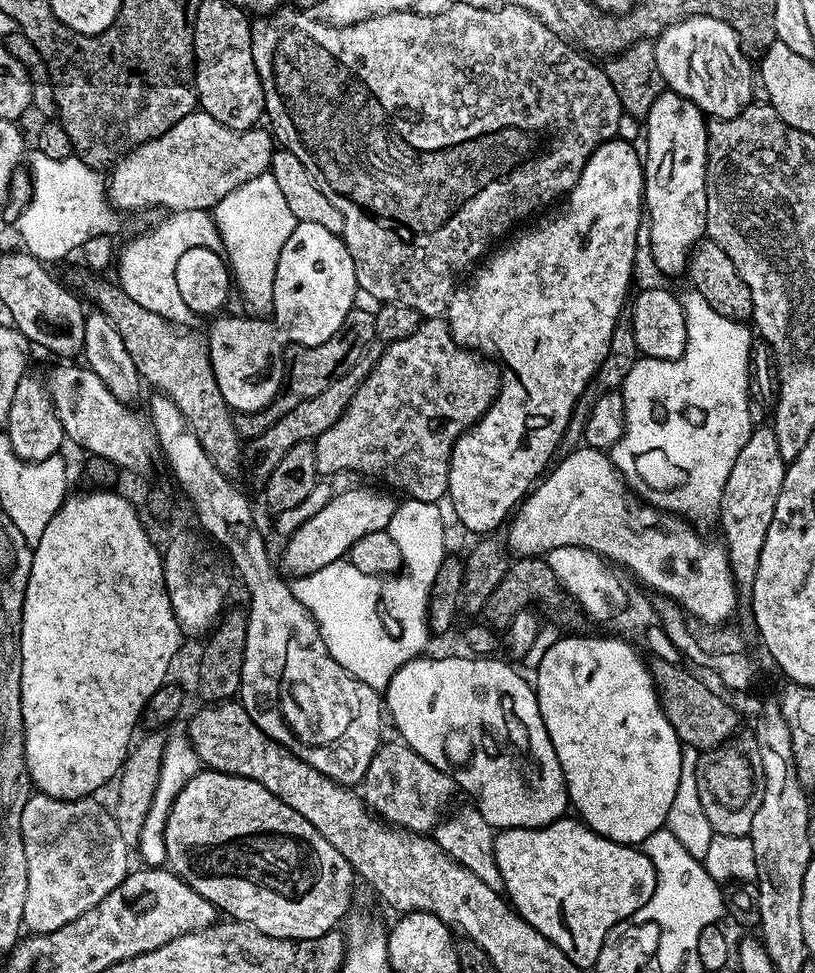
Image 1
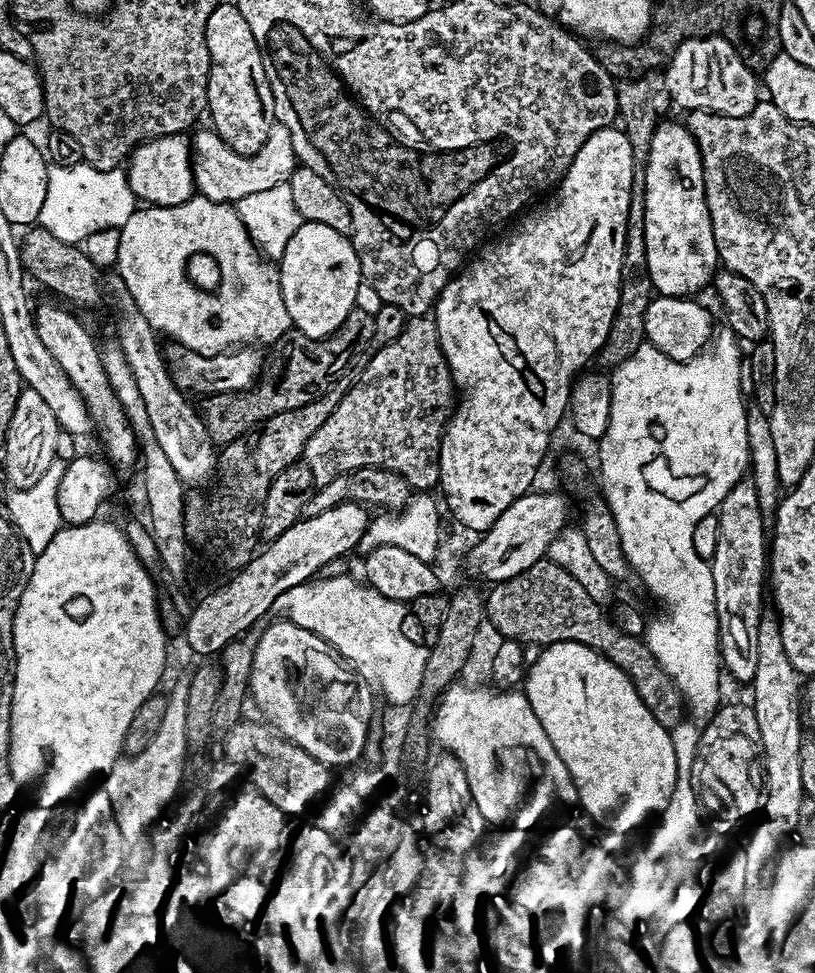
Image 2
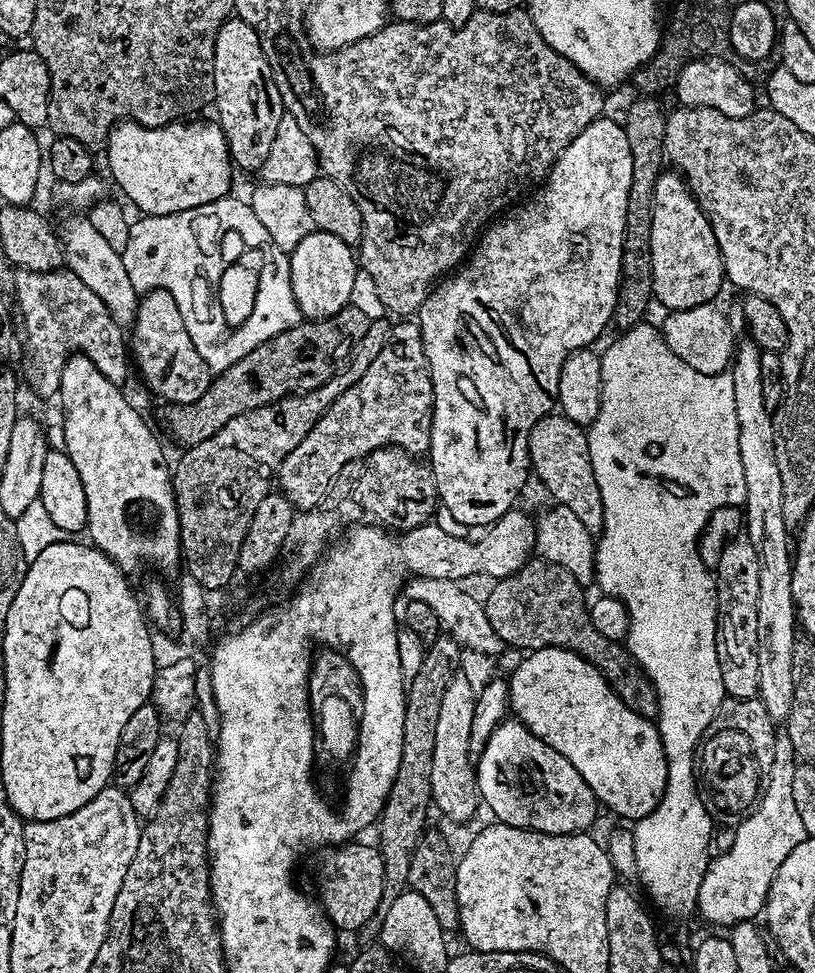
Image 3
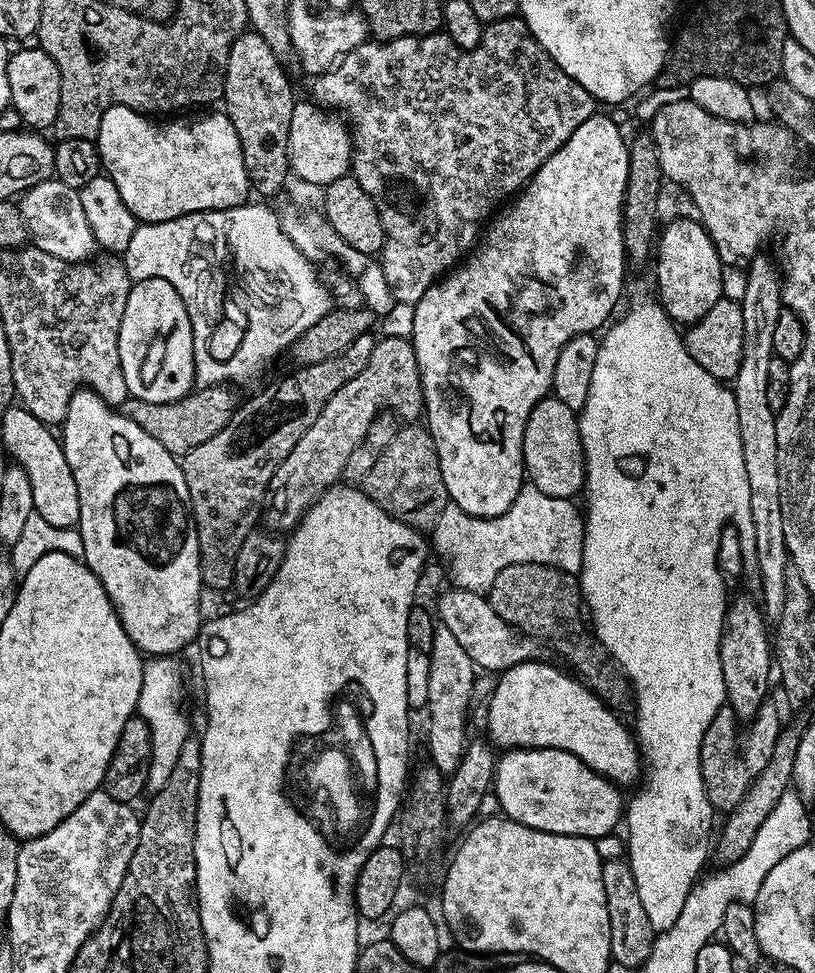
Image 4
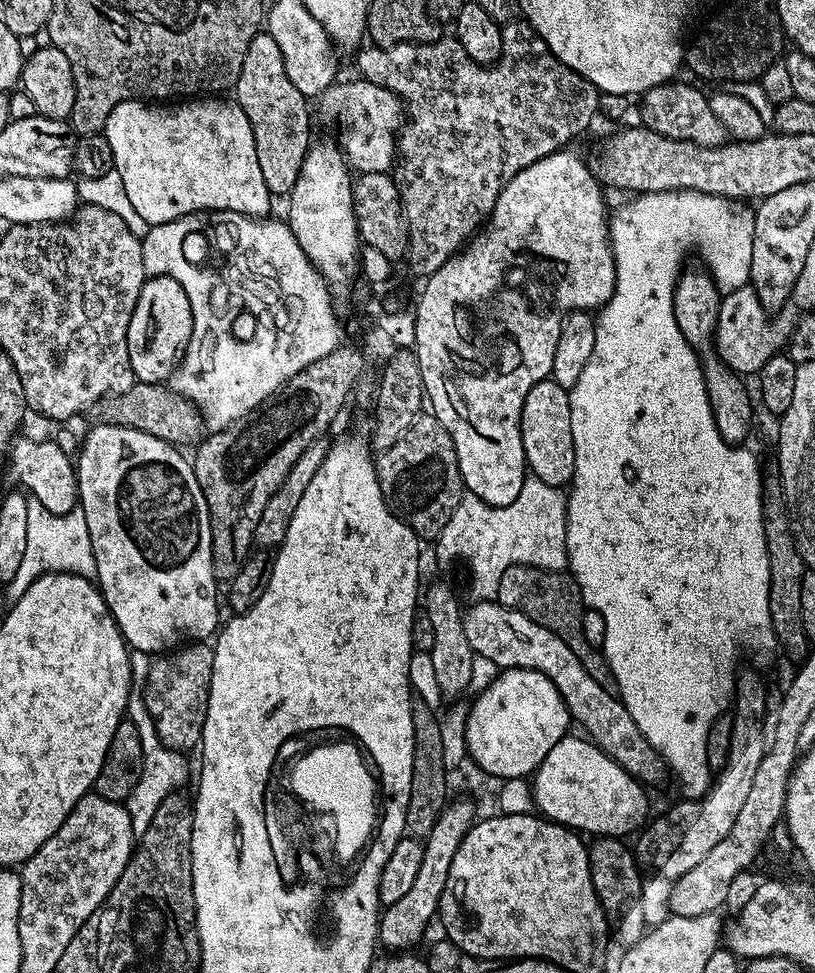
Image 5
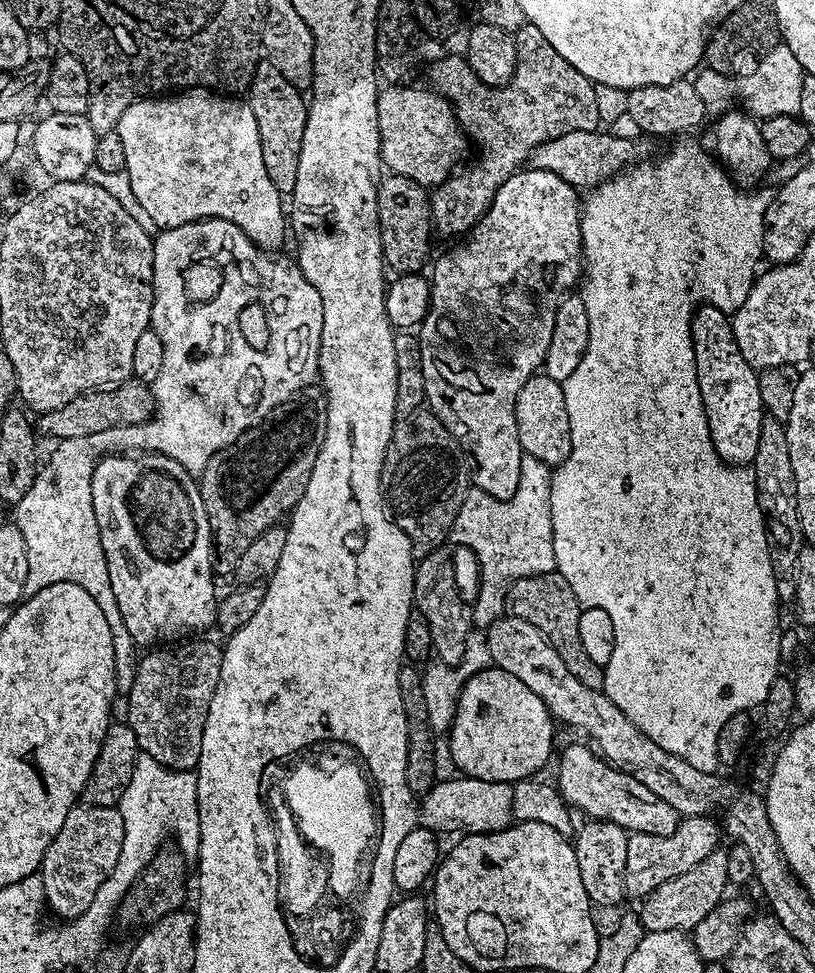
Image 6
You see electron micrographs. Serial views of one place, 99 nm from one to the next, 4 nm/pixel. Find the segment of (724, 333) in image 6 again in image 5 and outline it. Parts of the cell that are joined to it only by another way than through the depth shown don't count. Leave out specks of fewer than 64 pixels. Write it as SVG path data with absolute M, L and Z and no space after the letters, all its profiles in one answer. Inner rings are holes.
M707 270L700 272L681 271L680 279L676 281L674 290L674 322L678 330L682 330L682 338L702 361L704 381L706 382L706 394L710 398L710 406L714 414L714 422L718 426L718 432L722 434L724 441L733 446L745 443L748 431L752 428L752 400L744 389L744 384L737 373L731 372L718 358L714 347L716 339L716 327L718 326L718 310L722 293Z

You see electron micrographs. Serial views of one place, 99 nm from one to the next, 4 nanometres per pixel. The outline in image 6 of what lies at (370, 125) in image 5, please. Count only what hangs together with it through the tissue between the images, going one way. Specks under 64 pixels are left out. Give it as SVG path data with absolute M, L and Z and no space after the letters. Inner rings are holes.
M384 86L377 91L380 158L391 175L405 176L431 190L452 175L470 141L456 121L456 111L439 92L426 86L404 87L408 86Z

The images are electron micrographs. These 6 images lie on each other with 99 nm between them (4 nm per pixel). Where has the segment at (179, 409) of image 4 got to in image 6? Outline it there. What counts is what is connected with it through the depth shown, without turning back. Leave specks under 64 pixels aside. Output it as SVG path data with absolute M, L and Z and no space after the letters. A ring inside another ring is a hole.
M125 380L122 384L113 384L103 388L93 388L90 392L70 398L66 406L58 410L41 412L35 417L34 427L41 437L49 436L52 442L82 438L90 434L102 434L102 430L121 428L130 424L142 424L154 414L152 389L143 380Z

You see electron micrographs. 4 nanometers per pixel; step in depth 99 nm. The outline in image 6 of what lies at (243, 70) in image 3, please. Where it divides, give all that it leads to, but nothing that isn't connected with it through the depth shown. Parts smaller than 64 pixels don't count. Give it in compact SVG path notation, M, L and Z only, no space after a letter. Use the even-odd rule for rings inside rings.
M267 62L257 63L252 83L246 89L246 103L254 110L254 119L258 121L258 138L262 138L262 162L266 162L266 175L282 194L291 194L294 182L298 182L298 158L302 154L302 134L306 130L308 117L305 97L300 96L303 96L301 89L290 86L290 82L278 74L275 66Z

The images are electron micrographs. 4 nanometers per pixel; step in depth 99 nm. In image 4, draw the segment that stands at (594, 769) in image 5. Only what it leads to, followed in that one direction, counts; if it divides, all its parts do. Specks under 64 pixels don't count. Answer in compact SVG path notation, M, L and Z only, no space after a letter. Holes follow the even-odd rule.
M513 748L505 751L503 755L497 759L496 775L494 777L494 793L497 796L499 811L507 816L510 820L517 820L519 824L530 826L534 830L542 830L543 832L552 831L554 834L566 834L567 836L586 836L589 838L601 838L607 832L612 832L616 828L616 823L621 823L622 813L626 808L625 797L620 797L621 789L613 784L611 780L601 776L595 772L590 766L586 766L574 754L570 754L566 750L558 750L557 748Z

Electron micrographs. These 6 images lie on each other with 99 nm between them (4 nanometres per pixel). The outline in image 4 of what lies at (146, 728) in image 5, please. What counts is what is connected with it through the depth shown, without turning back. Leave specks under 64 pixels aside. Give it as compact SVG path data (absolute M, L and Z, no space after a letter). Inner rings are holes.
M148 656L142 670L142 690L138 690L136 710L138 715L150 726L150 774L148 775L149 793L162 790L166 778L170 778L170 770L174 770L174 762L178 762L178 754L182 754L184 741L189 739L188 716L180 705L184 690L184 672L180 669L179 659L171 656Z

